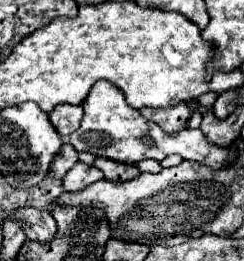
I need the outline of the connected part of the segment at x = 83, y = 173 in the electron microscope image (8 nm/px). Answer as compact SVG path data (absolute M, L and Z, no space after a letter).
M78 162L62 180L62 186L64 190L68 192L76 192L76 190L82 190L90 184L94 184L96 180L102 180L104 174L100 170L96 170L94 166L86 166L82 162Z

